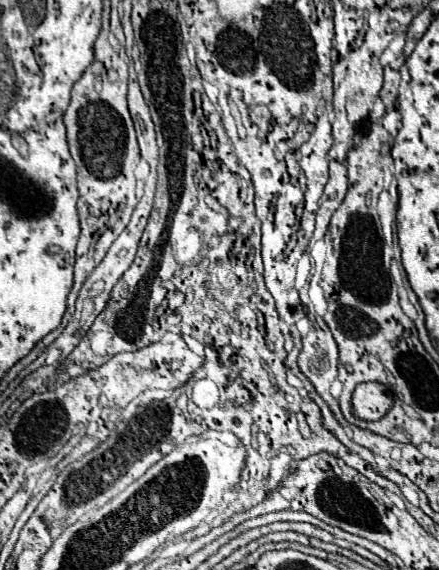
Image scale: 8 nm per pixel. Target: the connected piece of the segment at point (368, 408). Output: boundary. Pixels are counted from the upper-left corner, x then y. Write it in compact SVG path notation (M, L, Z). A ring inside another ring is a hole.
M363 382L363 384L357 384L351 402L359 418L379 420L391 410L393 396L389 392L389 386L381 382Z

